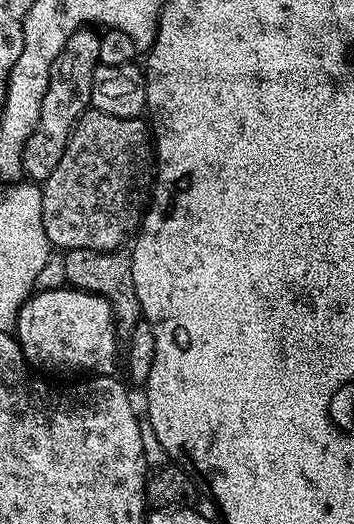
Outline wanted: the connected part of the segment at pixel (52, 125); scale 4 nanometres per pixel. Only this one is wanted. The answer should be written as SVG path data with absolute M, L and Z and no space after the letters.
M83 26L67 37L59 57L55 57L47 81L47 93L43 93L39 121L35 125L36 129L28 132L29 139L23 149L23 169L30 180L44 181L51 177L55 165L59 165L59 157L63 157L63 149L67 149L67 141L78 119L90 110L91 81L99 66L100 40L101 36L96 30Z

